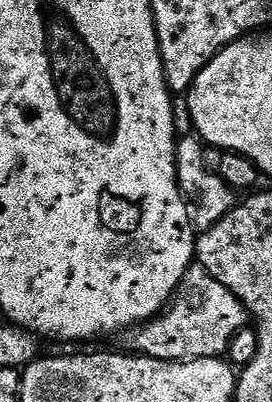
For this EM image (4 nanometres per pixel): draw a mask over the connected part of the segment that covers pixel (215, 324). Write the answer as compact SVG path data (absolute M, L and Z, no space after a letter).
M195 263L190 266L184 279L180 279L169 305L151 321L143 321L133 331L125 334L125 348L135 354L161 361L222 357L232 343L232 335L247 328L247 325L248 314L240 299L236 299L236 295L232 295L224 283L212 279L212 275L208 275L202 265Z

